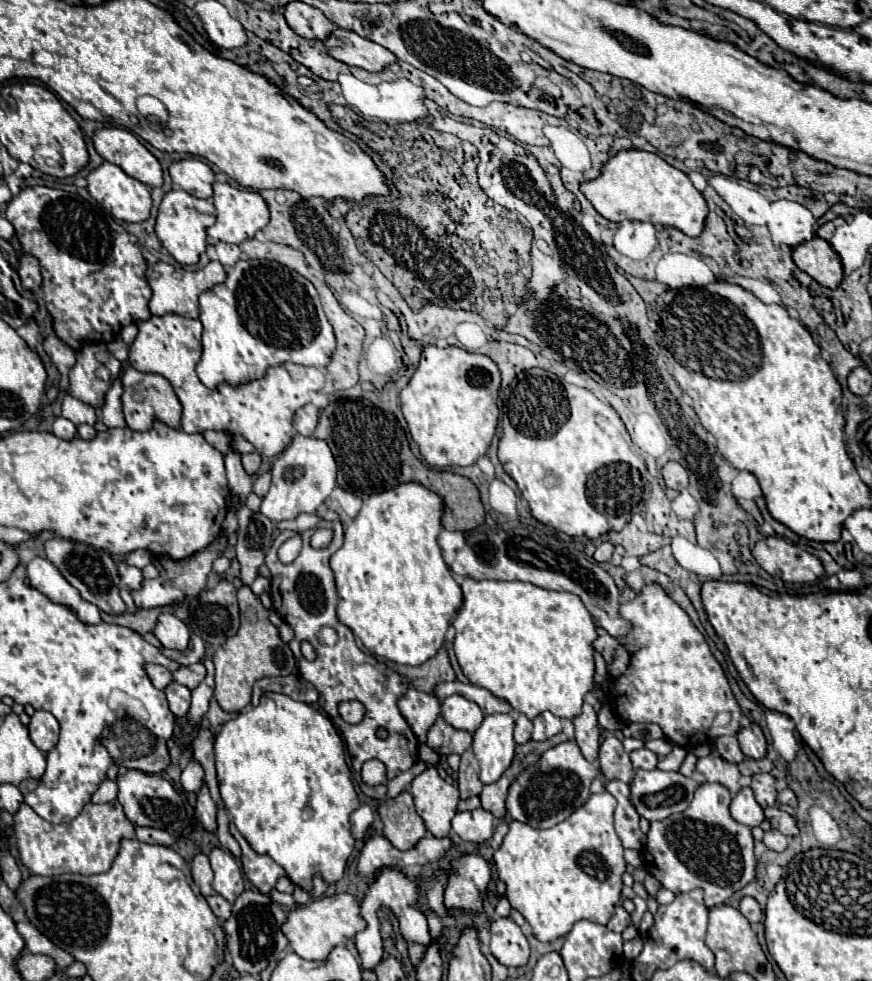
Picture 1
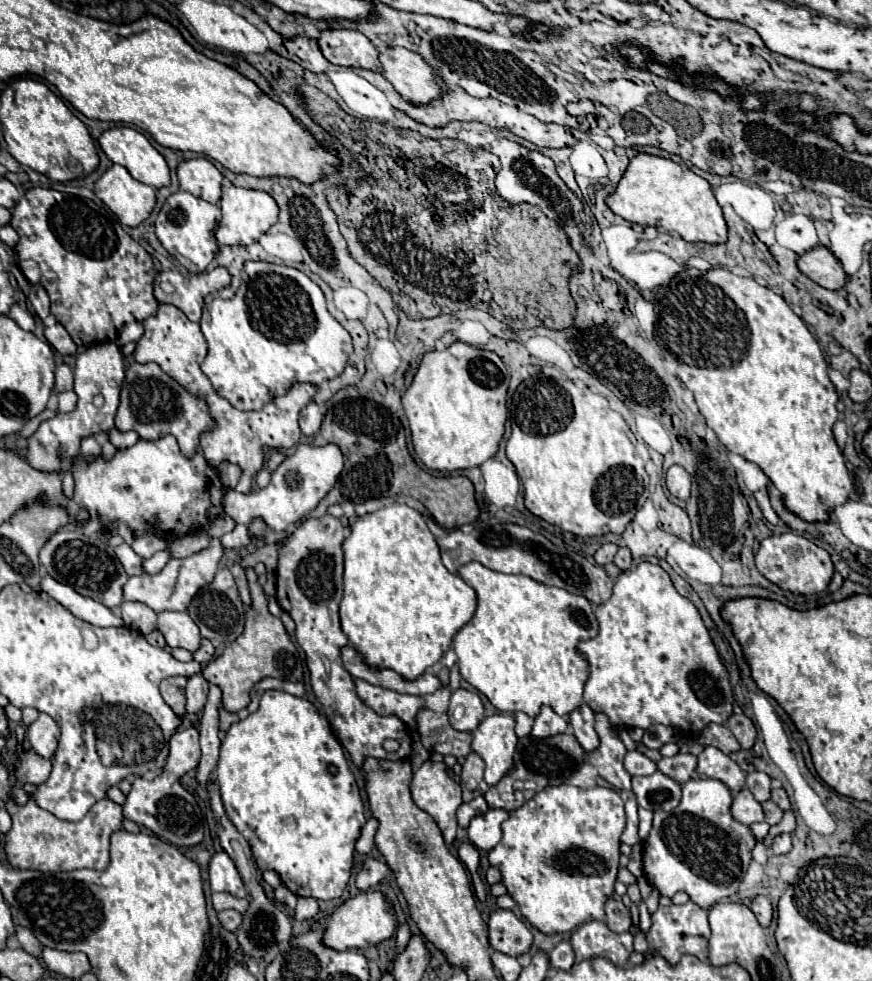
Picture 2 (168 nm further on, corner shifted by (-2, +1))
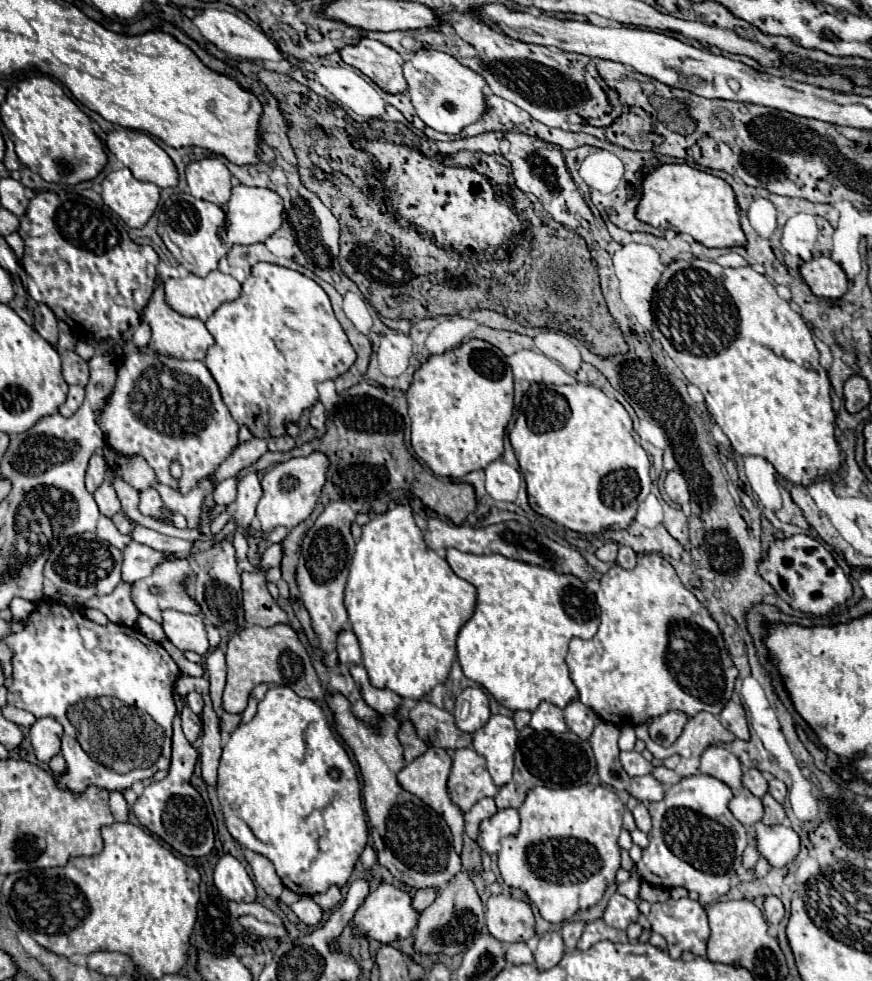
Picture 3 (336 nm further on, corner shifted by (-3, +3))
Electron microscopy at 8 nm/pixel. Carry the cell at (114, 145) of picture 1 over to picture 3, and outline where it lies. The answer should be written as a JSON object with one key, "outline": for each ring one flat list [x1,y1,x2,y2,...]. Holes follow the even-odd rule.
{"outline":[[114,129,106,137,106,147,136,179,150,181,158,187,178,185,178,173,172,159,150,135,134,129]]}

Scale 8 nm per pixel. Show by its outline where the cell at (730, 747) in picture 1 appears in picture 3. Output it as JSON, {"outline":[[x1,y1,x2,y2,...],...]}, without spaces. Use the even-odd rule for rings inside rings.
{"outline":[[700,713,696,717,690,717,686,727,684,727,684,733,680,735,680,739,664,749,660,745,656,745,650,737,648,737,648,729,646,725,636,725,636,737,644,739,646,741,646,749,656,757,656,759,668,759,670,755,678,753,682,757,700,757,700,753,708,747,708,745,714,745,714,743,730,743,734,741,736,737,720,723,718,717,714,715,708,715,708,713]]}

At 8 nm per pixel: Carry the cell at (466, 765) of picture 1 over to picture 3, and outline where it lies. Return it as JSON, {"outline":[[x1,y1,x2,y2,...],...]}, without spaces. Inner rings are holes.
{"outline":[[466,747,456,749,452,773,448,779,448,791,452,801,462,811,468,811,476,801,494,797,498,793,498,787,490,779,486,761,472,747]]}

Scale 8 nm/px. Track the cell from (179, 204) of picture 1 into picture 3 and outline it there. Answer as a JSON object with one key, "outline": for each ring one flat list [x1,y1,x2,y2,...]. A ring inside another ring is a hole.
{"outline":[[186,193,172,195,158,215,158,235,162,237,168,251,184,265,190,273,206,277,218,267,218,261,228,253,226,245,218,237,218,229,224,225,224,211,220,205,196,199]]}

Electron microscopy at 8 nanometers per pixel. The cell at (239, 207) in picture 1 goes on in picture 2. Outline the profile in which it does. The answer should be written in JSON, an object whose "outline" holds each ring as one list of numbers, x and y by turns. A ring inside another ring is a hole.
{"outline":[[224,178,222,183,222,196,219,204,222,217,215,231,218,250,222,246,249,246,259,241,259,237,267,233,271,225,277,223,279,207,269,193,253,191,253,189,239,189,227,178]]}

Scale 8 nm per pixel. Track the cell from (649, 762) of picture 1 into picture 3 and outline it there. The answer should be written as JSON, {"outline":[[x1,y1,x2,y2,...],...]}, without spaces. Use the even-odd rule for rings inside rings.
{"outline":[[628,751,628,753,620,753,620,761,622,767,626,769,626,773,630,777,638,777,638,775,648,775,654,767,652,763,648,763,638,751]]}

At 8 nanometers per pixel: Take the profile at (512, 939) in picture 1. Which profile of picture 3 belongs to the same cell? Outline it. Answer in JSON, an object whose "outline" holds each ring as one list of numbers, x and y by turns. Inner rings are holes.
{"outline":[[492,895,486,903,486,925,492,937,502,943,526,943,534,937,534,915,528,903,516,901,510,895]]}

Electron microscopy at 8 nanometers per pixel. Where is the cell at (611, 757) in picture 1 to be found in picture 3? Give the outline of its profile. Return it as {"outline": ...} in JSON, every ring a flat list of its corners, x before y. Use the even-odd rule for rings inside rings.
{"outline":[[600,721,594,727,590,745,596,757,596,773,600,775,600,781,614,789,628,789,632,779,618,759,618,735,620,733,612,723]]}

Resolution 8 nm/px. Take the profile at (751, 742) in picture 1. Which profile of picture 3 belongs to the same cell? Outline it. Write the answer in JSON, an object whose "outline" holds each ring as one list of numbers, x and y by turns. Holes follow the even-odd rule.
{"outline":[[730,701,724,711,720,713,720,723,730,729,738,739,742,741,748,741,750,739,750,733,748,733,748,721,746,721,746,713,744,713,744,707,740,703,734,703]]}

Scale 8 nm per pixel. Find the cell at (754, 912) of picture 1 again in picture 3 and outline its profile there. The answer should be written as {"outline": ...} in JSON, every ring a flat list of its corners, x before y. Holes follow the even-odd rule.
{"outline":[[768,895,764,899,764,917,772,925,778,925,782,921,782,917,784,917,784,905,782,905,782,901,778,897]]}

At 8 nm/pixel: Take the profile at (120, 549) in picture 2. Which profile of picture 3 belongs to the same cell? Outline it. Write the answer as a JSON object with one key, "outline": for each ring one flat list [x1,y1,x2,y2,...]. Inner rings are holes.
{"outline":[[100,517,100,521,98,521,98,535,100,535,100,539,104,539,104,541,108,541,108,543,112,543,114,547,118,547,120,551,124,551,126,547,128,547,128,543,132,541,128,535,122,535,116,527,114,527,114,523,108,519,108,517]]}

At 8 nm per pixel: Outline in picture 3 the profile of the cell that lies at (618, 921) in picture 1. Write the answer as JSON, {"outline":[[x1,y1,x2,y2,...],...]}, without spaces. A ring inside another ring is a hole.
{"outline":[[614,893,610,897,610,903,604,911,604,923,610,925,610,927,616,927,616,929,626,929,632,921,638,919,638,905,630,899,626,899,624,895,620,893]]}

